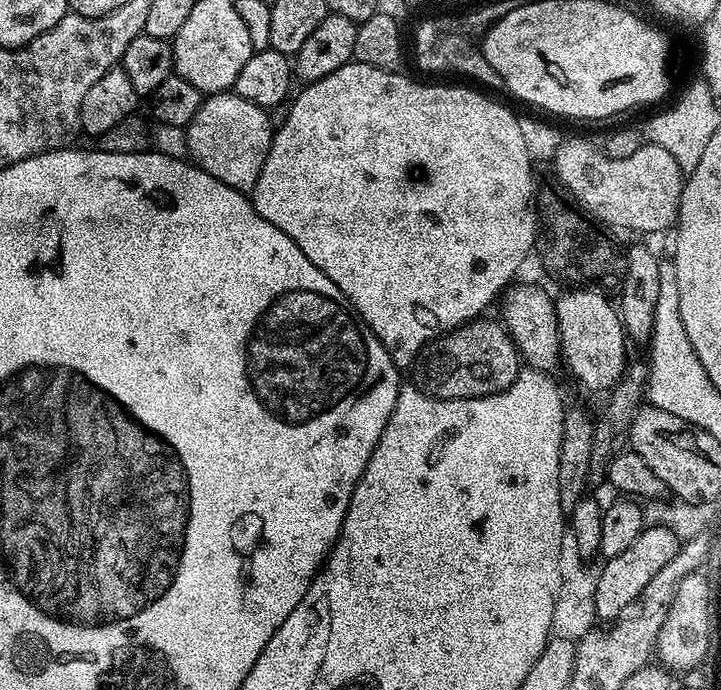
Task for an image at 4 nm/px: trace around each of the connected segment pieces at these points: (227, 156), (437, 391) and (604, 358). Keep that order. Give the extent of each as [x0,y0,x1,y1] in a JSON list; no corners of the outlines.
[[188,90,273,194],[414,318,522,400],[556,290,630,393]]

